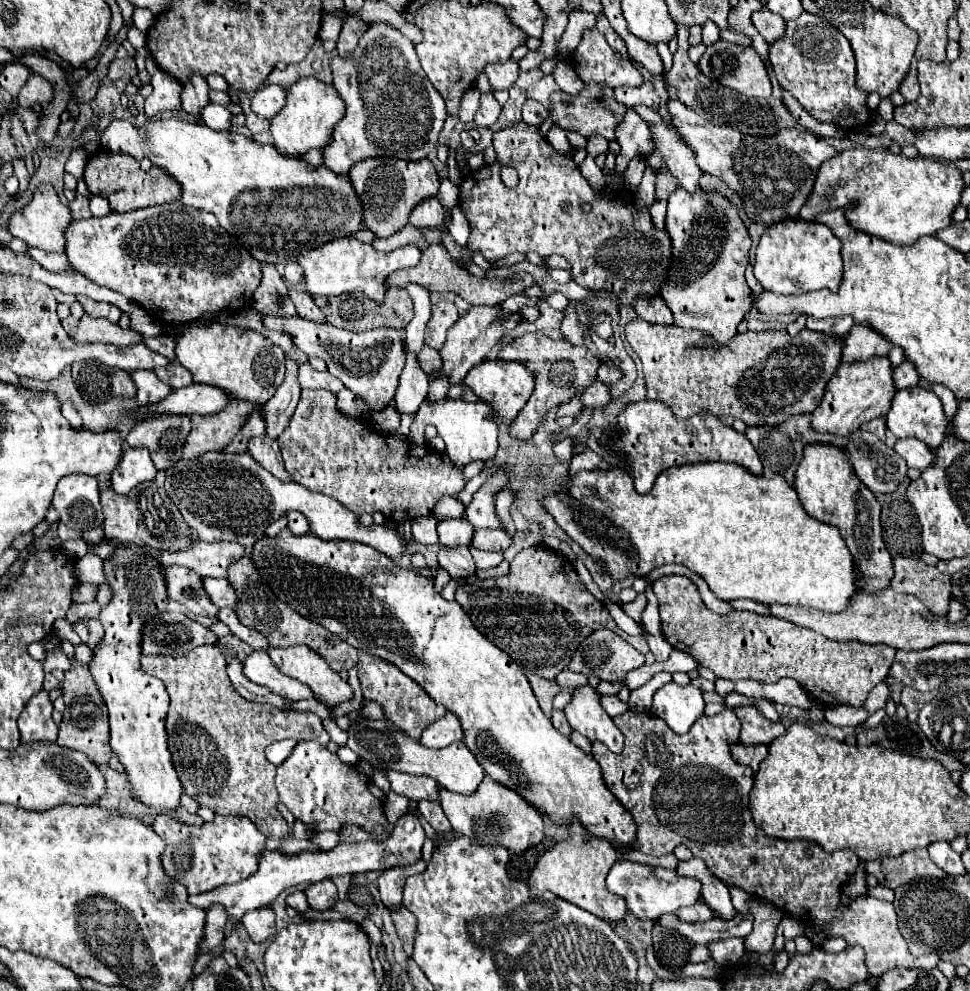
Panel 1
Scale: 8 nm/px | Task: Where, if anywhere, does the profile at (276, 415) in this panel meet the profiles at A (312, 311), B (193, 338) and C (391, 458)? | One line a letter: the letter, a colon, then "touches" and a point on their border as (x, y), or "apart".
A: apart
B: touches (279, 385)
C: touches (292, 413)

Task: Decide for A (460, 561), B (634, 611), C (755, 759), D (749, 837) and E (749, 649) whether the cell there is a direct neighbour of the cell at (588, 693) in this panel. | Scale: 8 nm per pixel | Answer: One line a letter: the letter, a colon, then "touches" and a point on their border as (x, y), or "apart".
A: apart
B: apart
C: apart
D: touches (606, 746)
E: apart

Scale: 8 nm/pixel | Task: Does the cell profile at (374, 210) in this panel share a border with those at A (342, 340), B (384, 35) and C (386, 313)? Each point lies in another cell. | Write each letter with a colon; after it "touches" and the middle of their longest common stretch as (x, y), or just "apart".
A: apart
B: touches (386, 156)
C: apart

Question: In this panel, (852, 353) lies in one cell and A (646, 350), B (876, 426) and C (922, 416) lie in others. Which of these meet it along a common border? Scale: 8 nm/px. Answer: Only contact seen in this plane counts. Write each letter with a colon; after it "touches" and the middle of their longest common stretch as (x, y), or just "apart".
A: touches (840, 351)
B: apart
C: apart

